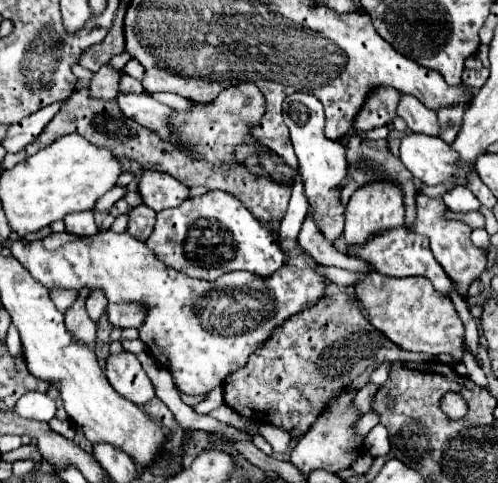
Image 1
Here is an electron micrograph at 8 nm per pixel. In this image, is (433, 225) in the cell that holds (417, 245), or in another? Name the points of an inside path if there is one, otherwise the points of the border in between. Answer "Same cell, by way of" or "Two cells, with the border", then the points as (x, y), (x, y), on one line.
Two cells, with the border (410, 229), (415, 234), (426, 236), (429, 239), (429, 244), (436, 261), (446, 272), (447, 278), (455, 285), (455, 290)

